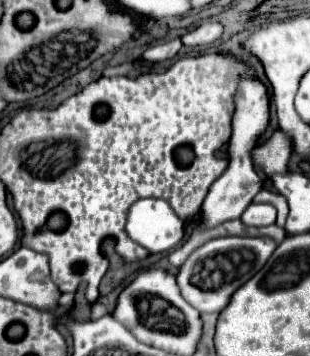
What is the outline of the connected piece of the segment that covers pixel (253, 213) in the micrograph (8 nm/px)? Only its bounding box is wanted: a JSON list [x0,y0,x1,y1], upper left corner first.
[241,203,277,227]

